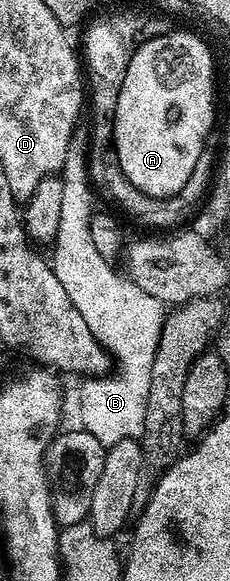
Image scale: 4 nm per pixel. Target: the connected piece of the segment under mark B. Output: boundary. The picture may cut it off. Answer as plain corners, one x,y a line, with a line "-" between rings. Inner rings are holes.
80,143
71,145
76,147
76,159
66,155
64,162
64,204
50,262
58,281
62,281
62,289
66,289
66,297
74,301
74,309
82,313
82,321
86,321
90,333
114,360
111,373
85,378
80,387
79,426
88,431
90,437
98,437
107,449
118,445
118,441
143,436
146,397
150,397
150,373
154,370
154,353
158,349
166,307
155,302
128,277
120,276
112,268
115,266
94,249
94,241
90,241
90,221
94,210
92,187
88,184
90,151
80,151

